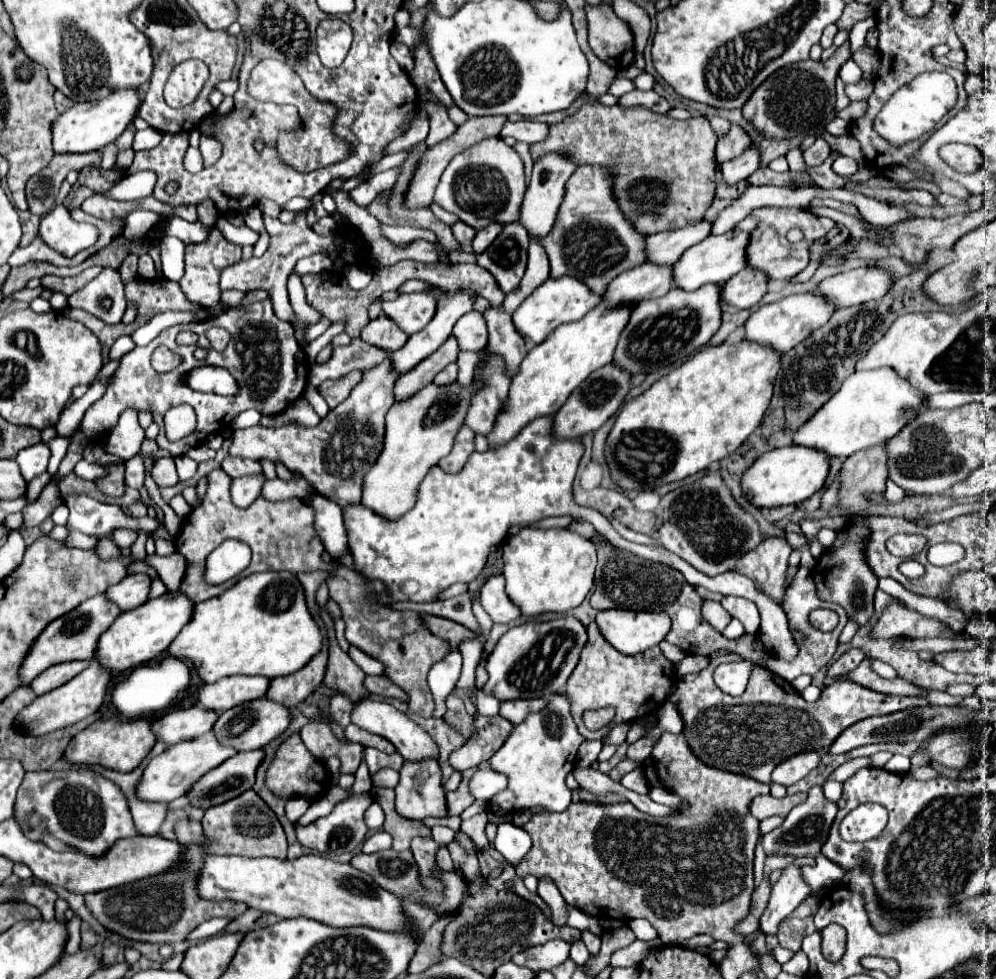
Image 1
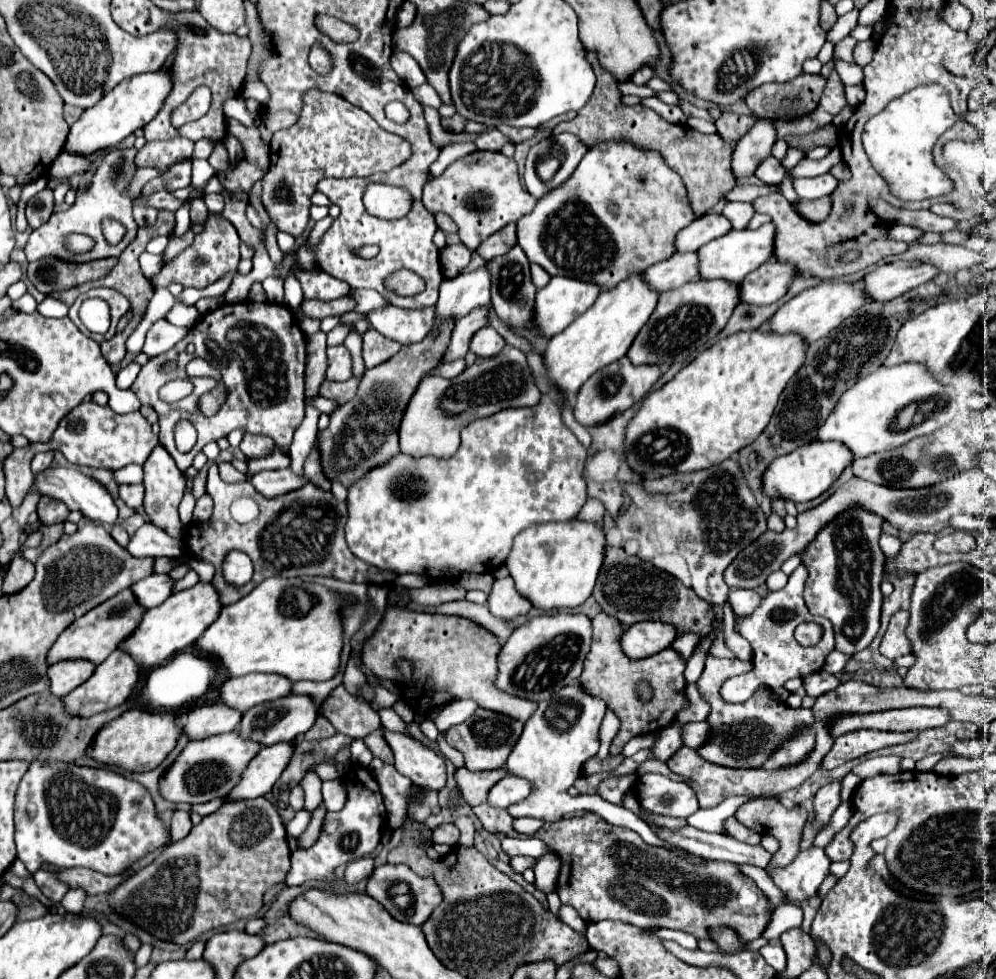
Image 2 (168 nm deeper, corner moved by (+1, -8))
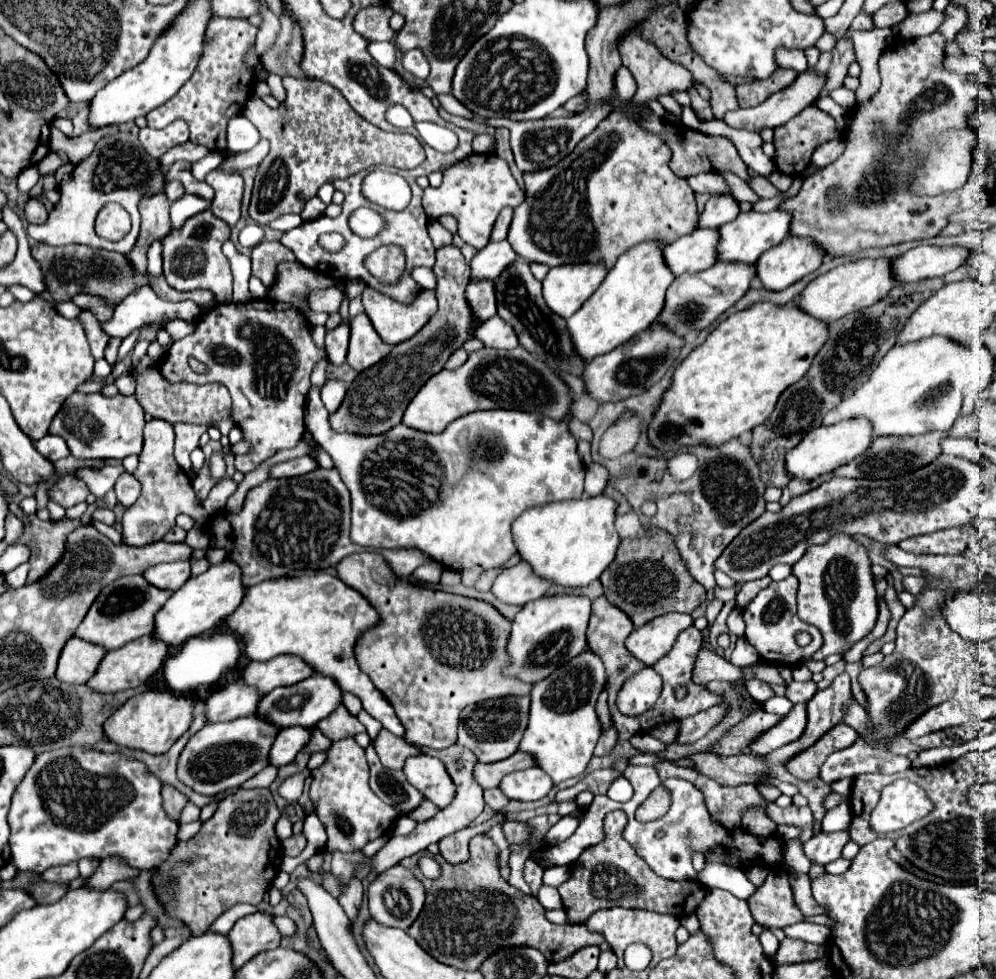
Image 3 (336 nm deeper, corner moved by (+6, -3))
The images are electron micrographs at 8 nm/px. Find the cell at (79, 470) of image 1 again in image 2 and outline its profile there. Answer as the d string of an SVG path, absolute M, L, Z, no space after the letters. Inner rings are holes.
M126 465L116 471L118 483L142 483L142 465Z

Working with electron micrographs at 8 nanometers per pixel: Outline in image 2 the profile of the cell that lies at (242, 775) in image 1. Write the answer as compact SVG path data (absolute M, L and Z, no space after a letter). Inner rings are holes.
M276 743L262 747L258 757L248 765L242 781L230 791L228 799L256 799L270 793L282 771L288 767L294 753L294 743Z

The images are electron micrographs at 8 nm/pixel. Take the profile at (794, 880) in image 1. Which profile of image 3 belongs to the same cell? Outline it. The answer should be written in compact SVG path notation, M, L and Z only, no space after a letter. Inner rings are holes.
M819 832L803 844L803 850L811 864L825 866L841 856L841 850L847 842L849 842L847 832L831 832L831 834Z

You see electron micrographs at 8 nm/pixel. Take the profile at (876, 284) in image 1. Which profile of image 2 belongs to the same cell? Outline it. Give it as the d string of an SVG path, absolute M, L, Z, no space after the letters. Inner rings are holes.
M894 261L888 265L878 267L876 271L868 273L862 281L868 299L878 301L890 301L930 279L934 279L940 273L938 267L918 261Z

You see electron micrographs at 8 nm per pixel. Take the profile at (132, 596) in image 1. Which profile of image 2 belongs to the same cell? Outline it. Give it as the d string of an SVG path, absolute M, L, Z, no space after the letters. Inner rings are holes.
M154 573L154 575L134 583L132 589L134 589L134 595L138 597L138 603L144 605L146 609L152 609L152 607L162 605L172 595L174 579L170 575Z

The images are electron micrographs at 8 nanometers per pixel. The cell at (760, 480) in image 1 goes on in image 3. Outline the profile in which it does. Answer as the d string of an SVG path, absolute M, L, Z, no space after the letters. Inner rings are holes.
M865 418L845 420L833 426L819 426L813 432L809 432L809 436L805 436L805 440L801 440L801 444L793 448L793 452L787 452L785 470L789 472L791 478L809 482L815 480L817 476L833 472L835 468L851 462L855 456L865 452L869 444L871 444L871 424Z

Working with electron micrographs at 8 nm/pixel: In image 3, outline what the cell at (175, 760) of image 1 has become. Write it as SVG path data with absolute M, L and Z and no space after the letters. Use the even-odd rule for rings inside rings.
M245 716L231 722L205 724L183 748L177 764L177 776L183 784L203 796L215 796L225 790L233 790L245 780L253 778L267 766L269 748L279 728L259 720L257 716Z

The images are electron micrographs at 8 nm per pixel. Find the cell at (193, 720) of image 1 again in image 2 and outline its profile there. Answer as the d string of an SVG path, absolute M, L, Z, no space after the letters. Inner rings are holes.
M222 701L204 705L188 713L184 735L188 735L190 739L204 739L204 737L228 733L238 729L240 719L242 719L242 711L230 709Z

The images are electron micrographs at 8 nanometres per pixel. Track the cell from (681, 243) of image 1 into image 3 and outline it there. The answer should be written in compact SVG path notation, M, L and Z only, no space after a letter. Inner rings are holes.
M711 196L705 204L703 214L699 216L697 228L719 228L725 222L731 222L739 214L739 204L731 196Z

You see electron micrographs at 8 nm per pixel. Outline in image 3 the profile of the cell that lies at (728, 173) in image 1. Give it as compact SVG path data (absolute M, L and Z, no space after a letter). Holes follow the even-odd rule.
M805 70L799 74L799 78L785 90L779 90L777 94L769 96L763 104L747 108L747 110L735 110L735 112L727 112L725 114L725 124L729 124L731 128L739 128L739 130L749 130L749 132L761 132L763 128L777 128L785 122L789 122L793 116L797 116L803 108L807 108L809 104L813 104L813 100L817 98L819 90L823 86L823 78L817 76L811 70Z

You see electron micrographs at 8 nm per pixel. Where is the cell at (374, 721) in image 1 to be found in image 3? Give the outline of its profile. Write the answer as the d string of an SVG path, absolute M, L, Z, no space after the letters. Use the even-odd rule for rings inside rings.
M427 754L411 756L405 760L403 774L407 776L409 784L413 784L425 798L437 804L437 808L445 808L453 800L455 784L445 772L441 760Z

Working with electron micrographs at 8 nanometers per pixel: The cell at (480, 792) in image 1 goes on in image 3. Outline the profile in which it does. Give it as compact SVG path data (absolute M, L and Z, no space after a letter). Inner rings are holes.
M541 768L513 772L499 784L499 790L511 800L541 800L551 788L553 782Z

